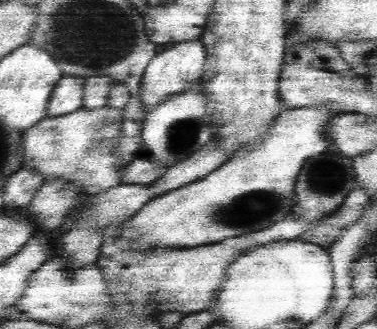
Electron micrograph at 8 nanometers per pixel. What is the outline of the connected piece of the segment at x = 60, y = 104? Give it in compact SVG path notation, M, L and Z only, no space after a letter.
M73 75L61 77L48 100L48 107L46 108L48 116L66 115L81 109L84 82L84 77Z

